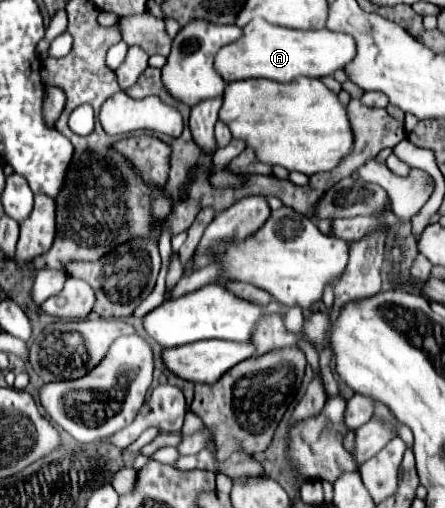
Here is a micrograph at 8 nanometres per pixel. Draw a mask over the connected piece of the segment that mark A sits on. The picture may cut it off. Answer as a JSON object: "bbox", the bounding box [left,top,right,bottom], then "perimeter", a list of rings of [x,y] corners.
{"bbox":[214,19,356,83],"perimeter":[[[254,19],[244,27],[242,39],[230,43],[218,51],[214,67],[226,81],[240,81],[252,77],[264,77],[278,83],[290,83],[296,77],[326,77],[344,69],[356,55],[354,37],[346,33],[334,33],[330,29],[300,31]]]}

